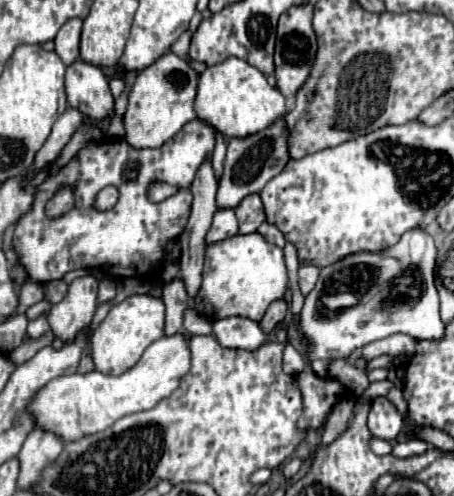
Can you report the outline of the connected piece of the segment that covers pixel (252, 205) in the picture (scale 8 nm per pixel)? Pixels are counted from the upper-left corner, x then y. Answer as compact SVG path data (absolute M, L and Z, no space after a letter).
M251 194L235 210L239 220L239 234L253 234L265 222L265 210L259 194Z

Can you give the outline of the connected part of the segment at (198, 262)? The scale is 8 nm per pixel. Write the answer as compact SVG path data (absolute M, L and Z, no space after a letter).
M211 160L205 162L205 166L201 166L201 170L197 172L195 182L191 184L191 192L193 192L193 210L189 216L189 222L179 238L181 244L181 258L179 258L179 276L185 282L187 294L189 298L195 298L199 294L201 288L201 270L203 270L203 252L205 252L205 234L209 232L211 220L217 212L215 206L215 192L217 192L217 180L213 176L213 168L211 168Z

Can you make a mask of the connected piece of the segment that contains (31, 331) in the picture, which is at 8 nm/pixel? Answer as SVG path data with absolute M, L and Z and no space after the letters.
M45 315L31 320L27 326L27 335L31 338L37 339L44 335L50 329L47 318Z

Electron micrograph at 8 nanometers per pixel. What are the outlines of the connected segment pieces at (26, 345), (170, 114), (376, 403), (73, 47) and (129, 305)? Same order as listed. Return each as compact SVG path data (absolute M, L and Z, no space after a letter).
M49 330L43 338L39 338L39 340L31 340L31 338L25 338L23 342L21 342L21 346L17 346L13 352L11 352L11 360L13 360L13 364L15 366L21 366L23 362L27 362L27 360L31 360L33 356L35 356L35 352L37 350L41 350L43 346L47 346L47 344L51 344L53 342L53 332Z
M167 52L157 62L139 72L133 90L129 92L129 104L123 114L125 142L133 148L161 148L181 126L195 118L193 100L197 92L197 72L179 56Z
M385 396L375 398L369 412L369 432L381 440L395 440L401 432L403 418L399 410Z
M81 18L67 20L55 36L55 52L65 66L73 64L79 58L79 36L81 36Z
M135 294L125 298L121 304L113 306L107 318L93 330L91 336L91 358L95 362L95 370L103 374L123 374L133 368L147 346L163 336L163 318L165 306L161 298L153 298L147 294Z

